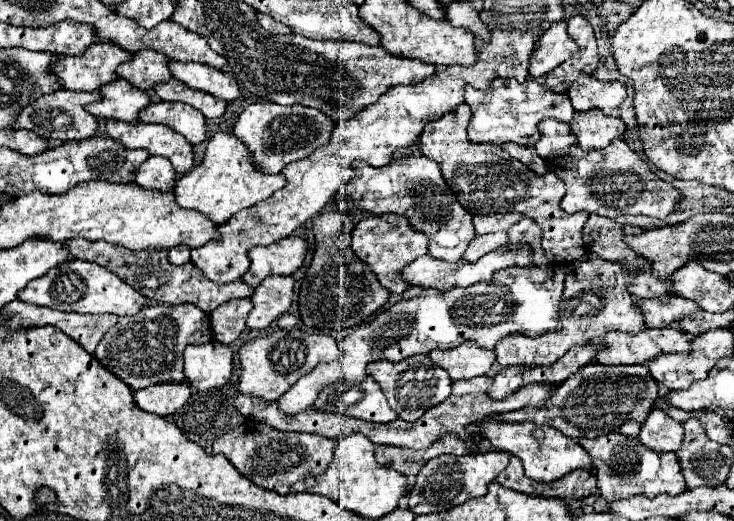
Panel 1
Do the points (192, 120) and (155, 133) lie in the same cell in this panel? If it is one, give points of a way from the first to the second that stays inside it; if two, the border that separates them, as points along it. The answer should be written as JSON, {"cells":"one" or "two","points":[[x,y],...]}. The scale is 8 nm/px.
{"cells":"two","points":[[140,121],[147,124],[164,124],[169,126],[171,130],[185,137],[185,140],[194,147]]}

